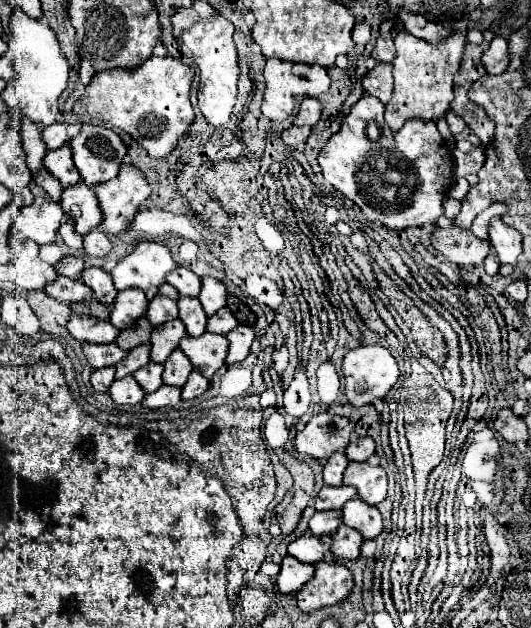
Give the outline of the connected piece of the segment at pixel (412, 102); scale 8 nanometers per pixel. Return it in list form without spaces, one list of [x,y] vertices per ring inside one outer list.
[[[407,30],[395,34],[397,56],[393,60],[395,90],[391,102],[385,106],[385,122],[391,130],[399,130],[407,120],[419,118],[425,122],[437,122],[451,110],[453,100],[453,78],[461,64],[465,48],[465,32],[455,30],[451,38],[441,46],[431,46],[421,38],[415,38]]]

